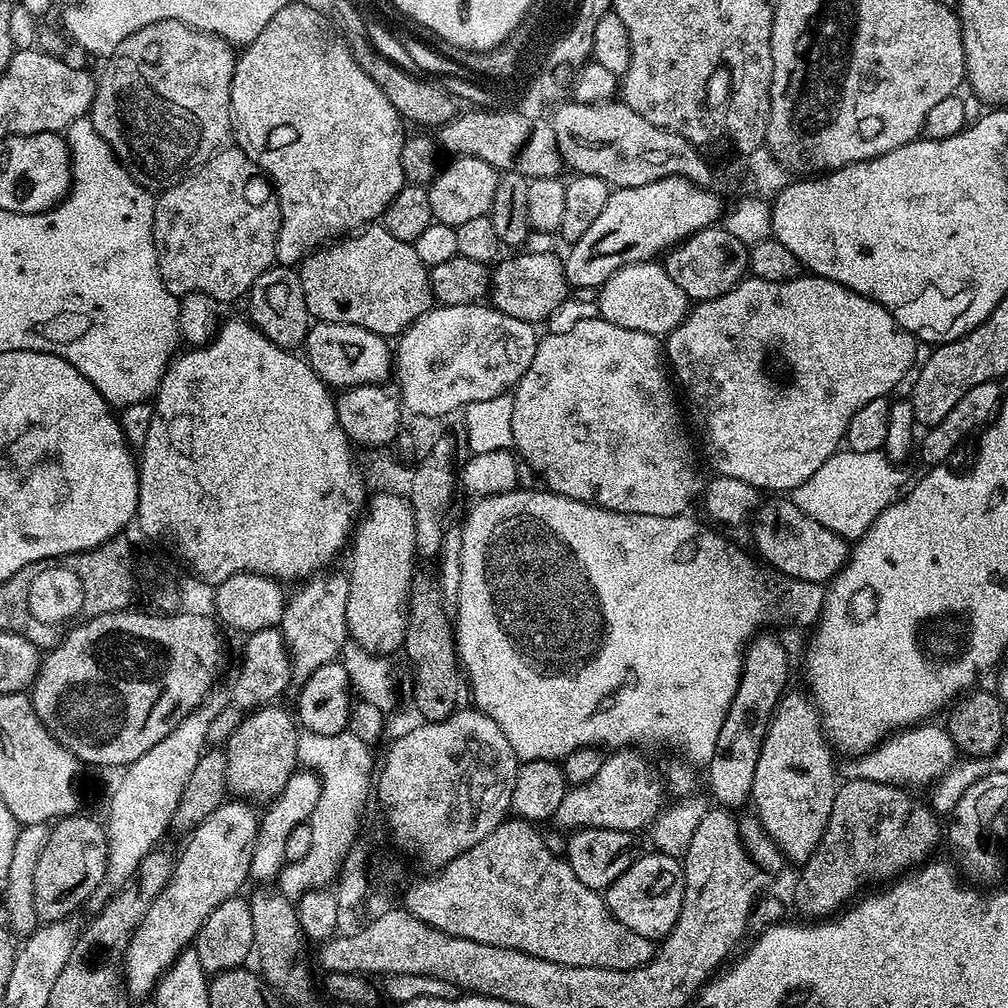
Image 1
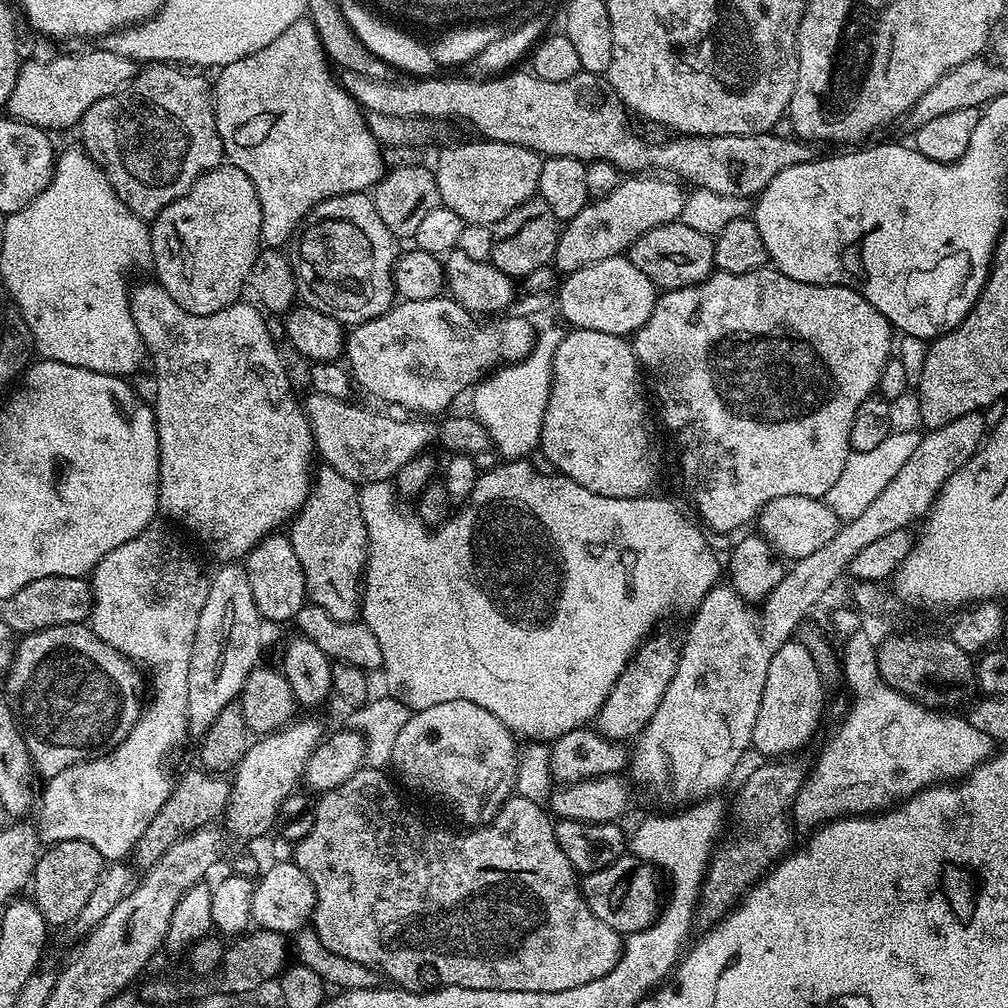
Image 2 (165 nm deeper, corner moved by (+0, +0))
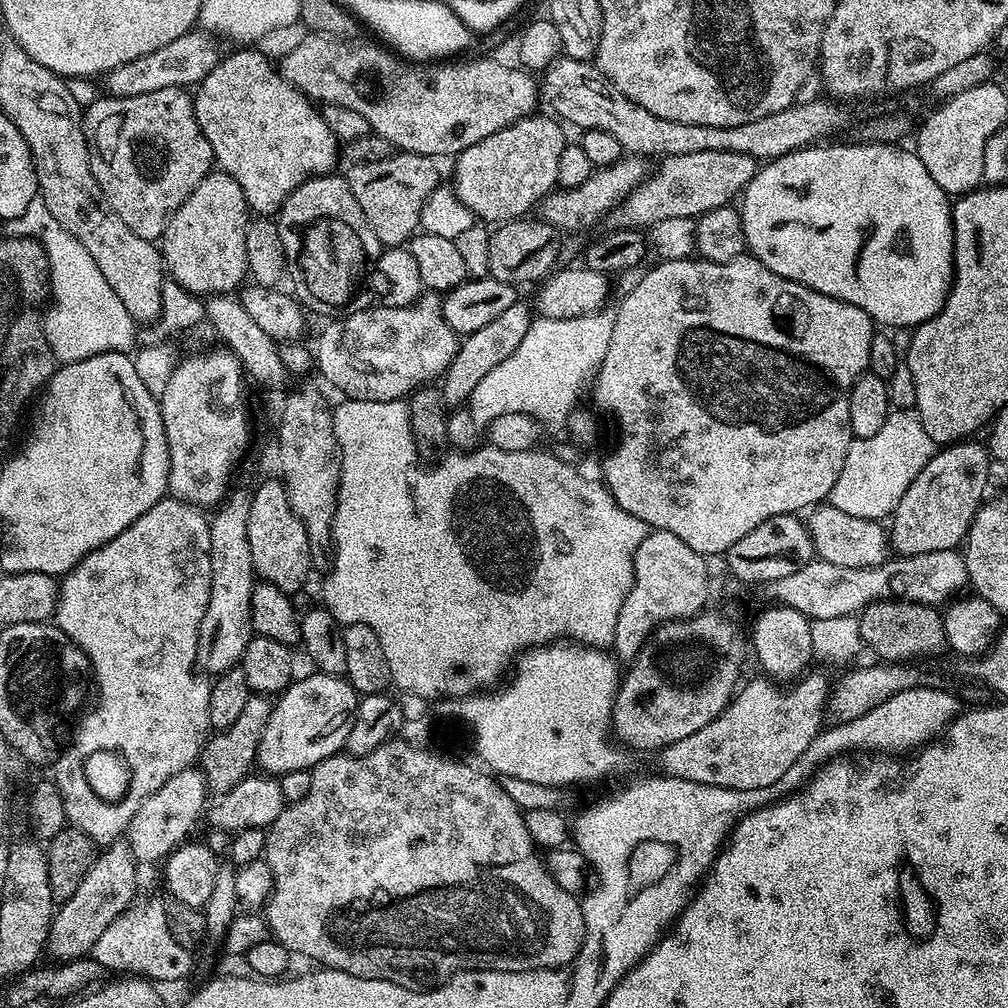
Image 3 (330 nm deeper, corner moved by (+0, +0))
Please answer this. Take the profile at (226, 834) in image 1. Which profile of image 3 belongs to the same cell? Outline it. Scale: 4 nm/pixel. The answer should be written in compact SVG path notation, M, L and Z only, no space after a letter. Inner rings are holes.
M313 671L311 675L301 680L300 677L293 679L273 703L270 722L266 722L262 742L258 742L256 764L261 773L279 778L294 770L311 770L318 762L337 755L347 745L358 707L358 694L352 689L352 681L344 676L328 676L324 672Z

